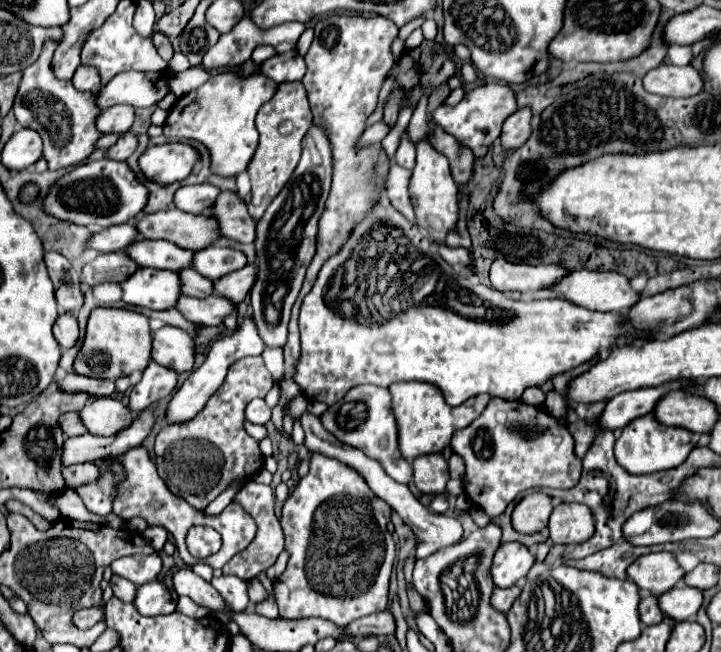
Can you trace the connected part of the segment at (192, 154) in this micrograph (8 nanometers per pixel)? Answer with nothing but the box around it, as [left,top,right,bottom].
[138,143,198,185]

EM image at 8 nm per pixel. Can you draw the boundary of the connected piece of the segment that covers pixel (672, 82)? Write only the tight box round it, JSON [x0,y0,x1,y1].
[644,63,704,97]

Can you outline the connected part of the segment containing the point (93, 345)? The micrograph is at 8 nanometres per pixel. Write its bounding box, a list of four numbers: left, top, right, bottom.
[74,307,152,381]

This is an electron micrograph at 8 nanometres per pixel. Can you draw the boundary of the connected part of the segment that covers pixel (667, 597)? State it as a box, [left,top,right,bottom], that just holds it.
[658,585,704,621]

